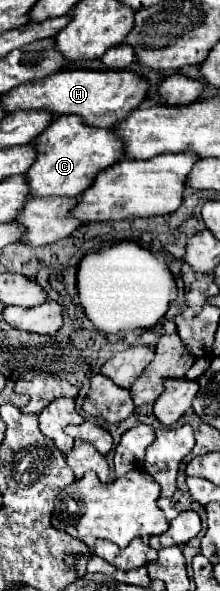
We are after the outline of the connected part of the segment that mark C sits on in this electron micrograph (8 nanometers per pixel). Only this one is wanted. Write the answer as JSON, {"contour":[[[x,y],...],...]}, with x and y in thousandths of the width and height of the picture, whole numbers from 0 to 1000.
{"contour":[[[255,198],[155,239],[164,269],[118,289],[136,333],[355,333],[436,293],[555,269],[555,242],[500,218],[400,218],[364,198]]]}

